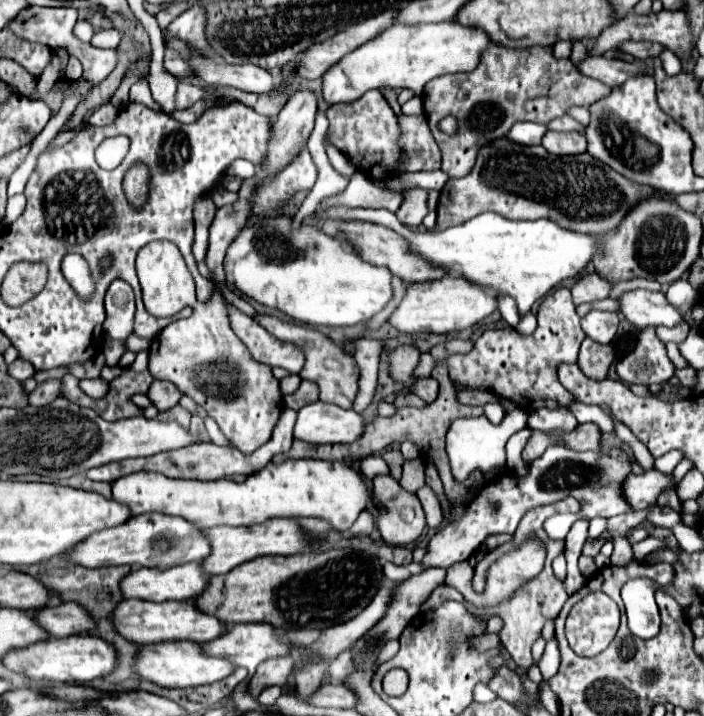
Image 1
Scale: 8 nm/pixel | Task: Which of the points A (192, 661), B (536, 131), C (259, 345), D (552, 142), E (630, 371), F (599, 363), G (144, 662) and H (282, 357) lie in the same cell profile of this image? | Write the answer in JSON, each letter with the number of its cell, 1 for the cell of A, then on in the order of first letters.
{"A":1,"B":2,"C":3,"D":4,"E":5,"F":6,"G":1,"H":3}

